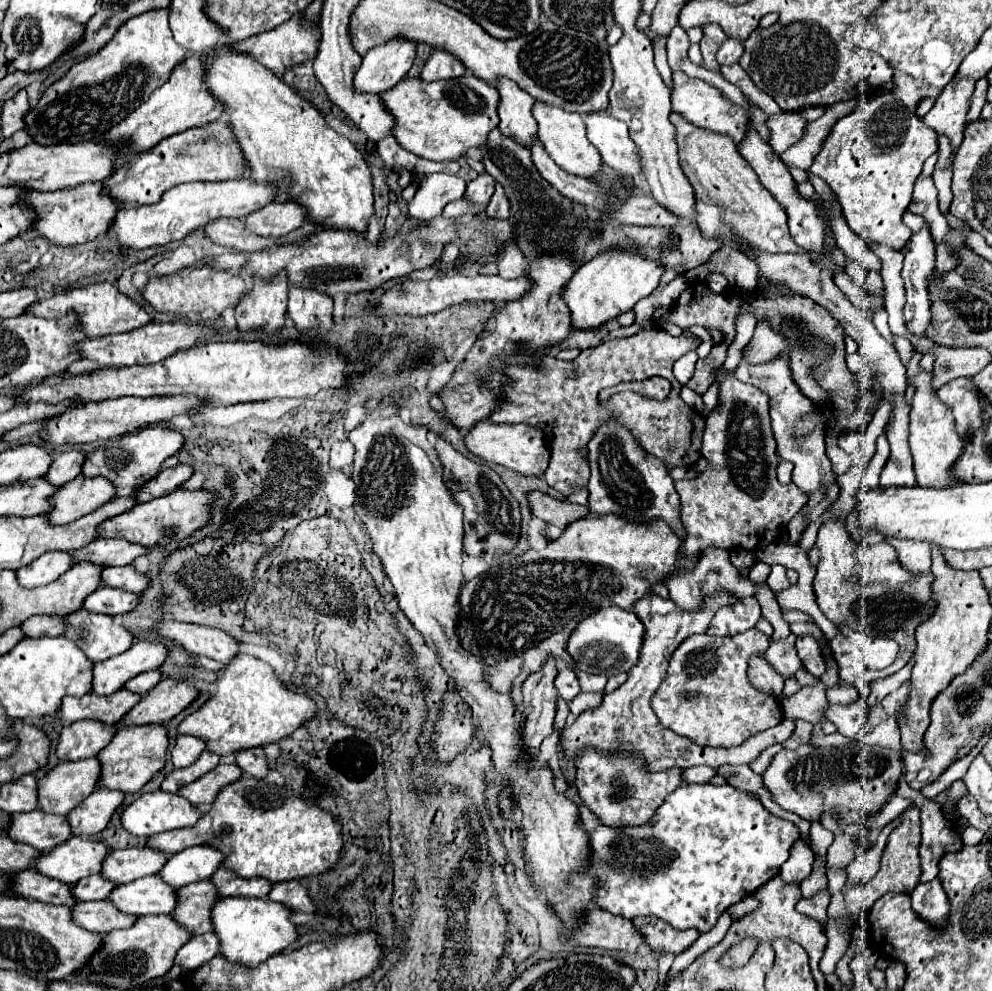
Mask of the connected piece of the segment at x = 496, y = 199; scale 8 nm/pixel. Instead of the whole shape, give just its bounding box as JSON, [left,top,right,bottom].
[485,184,509,220]

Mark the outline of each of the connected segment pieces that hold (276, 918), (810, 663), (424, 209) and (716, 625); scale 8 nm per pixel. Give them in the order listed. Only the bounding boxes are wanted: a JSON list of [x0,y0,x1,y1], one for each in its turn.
[[211,898,295,966],[797,636,827,678],[407,174,465,222],[707,598,761,636]]

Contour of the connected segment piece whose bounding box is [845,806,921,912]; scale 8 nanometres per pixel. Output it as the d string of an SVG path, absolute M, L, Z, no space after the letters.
M911 806L905 814L903 814L903 822L889 834L889 842L883 848L881 860L879 860L879 872L861 886L851 886L845 890L845 902L851 906L859 906L861 910L871 910L873 902L877 898L881 898L887 892L911 892L917 882L919 882L919 842L921 842L921 824L919 824L919 808Z

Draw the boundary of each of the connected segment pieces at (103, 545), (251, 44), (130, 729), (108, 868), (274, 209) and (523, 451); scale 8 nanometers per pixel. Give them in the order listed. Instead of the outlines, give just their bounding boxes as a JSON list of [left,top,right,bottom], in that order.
[[73,538,145,566],[233,14,319,76],[97,724,167,792],[101,846,167,884],[243,202,305,238],[465,420,551,476]]

